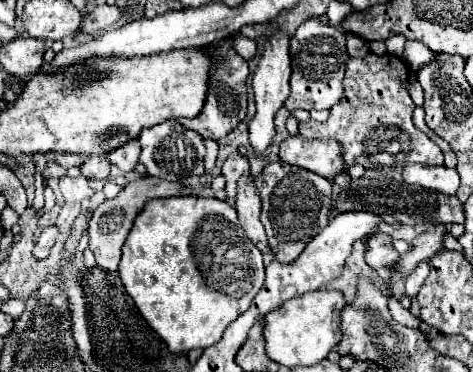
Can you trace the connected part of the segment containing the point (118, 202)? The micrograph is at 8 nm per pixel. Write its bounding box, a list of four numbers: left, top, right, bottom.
[90,176,192,270]

